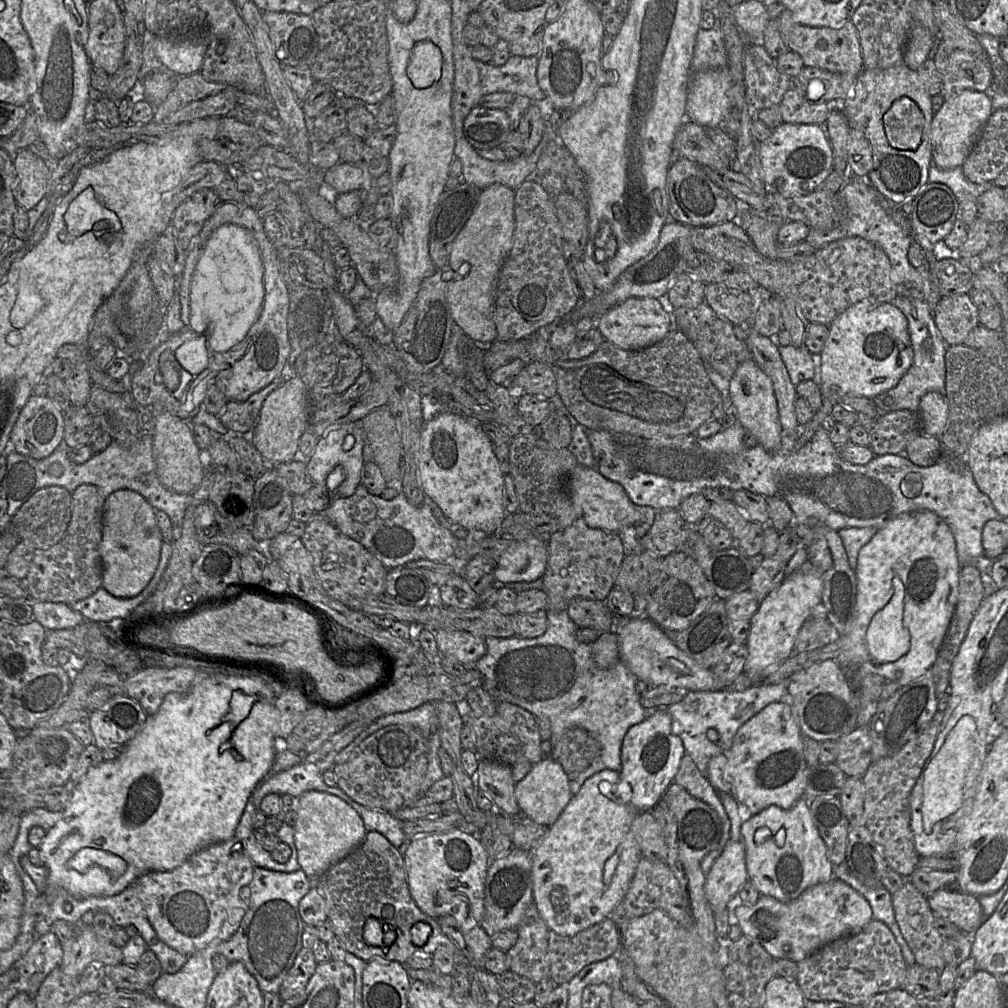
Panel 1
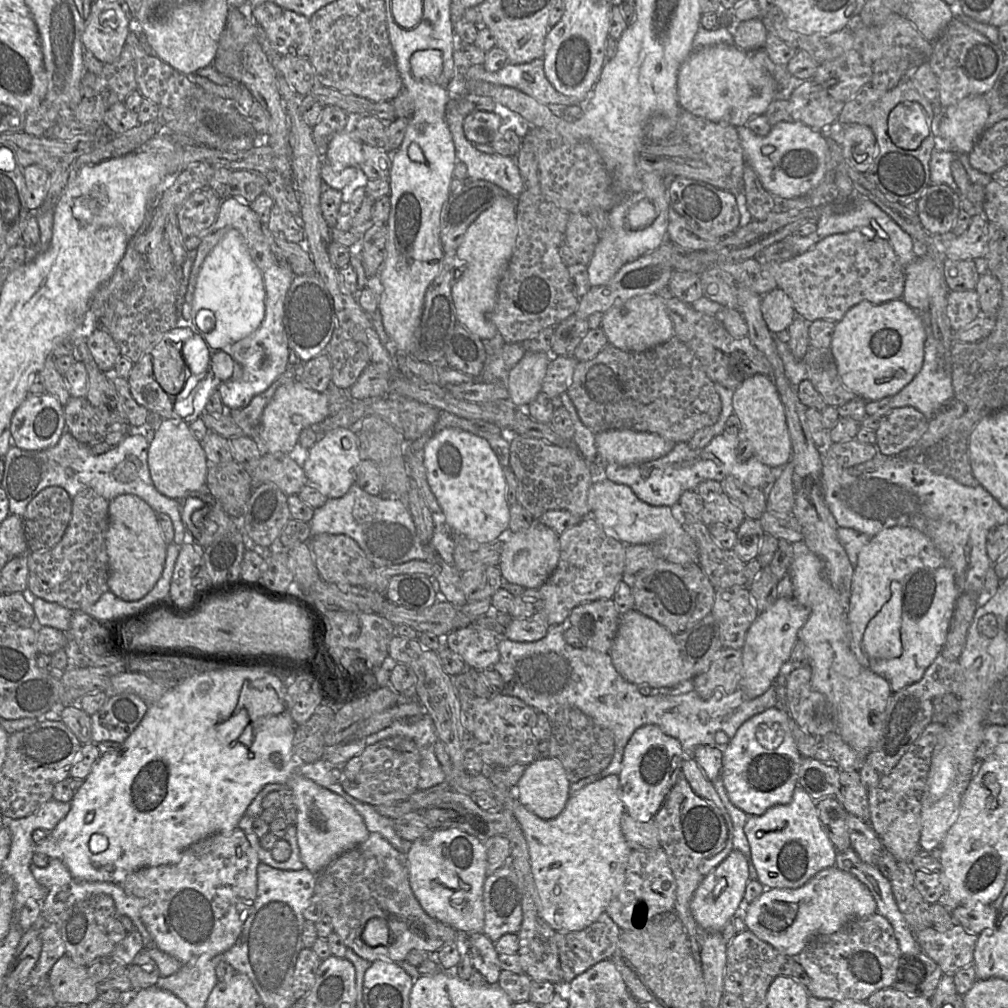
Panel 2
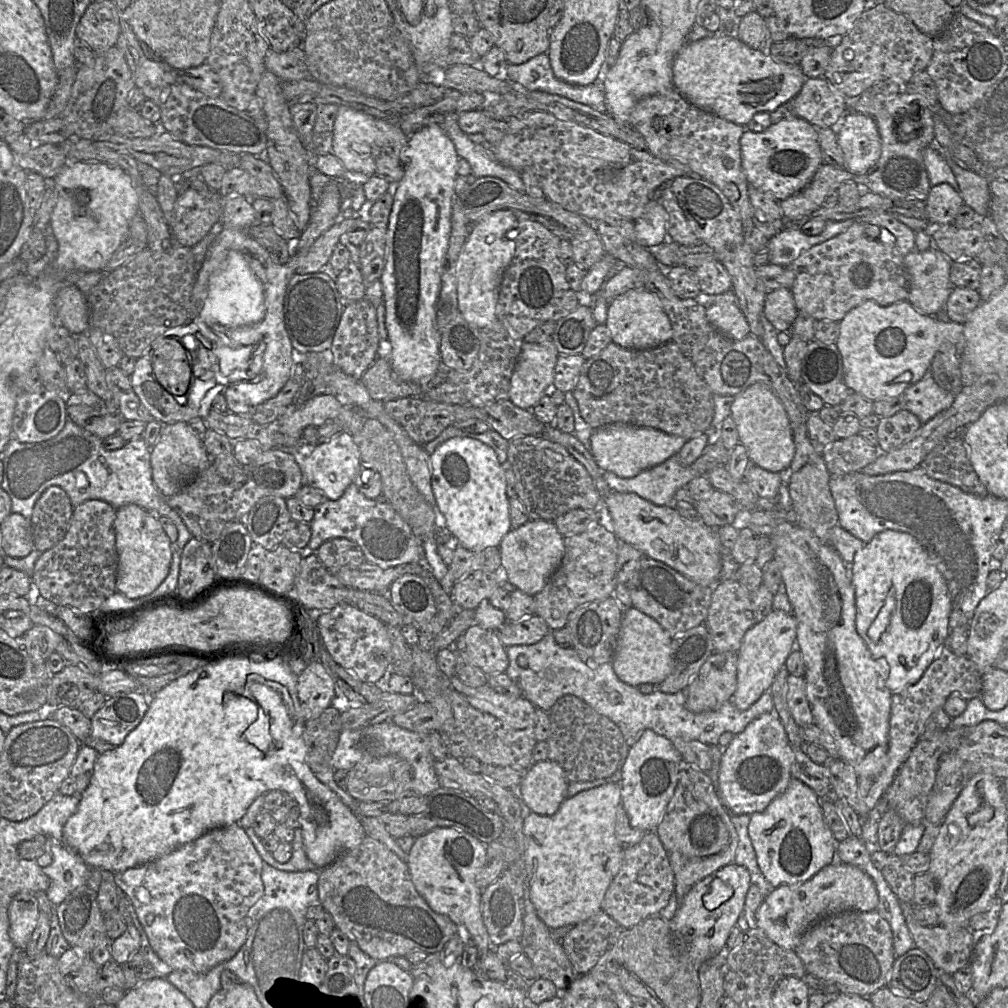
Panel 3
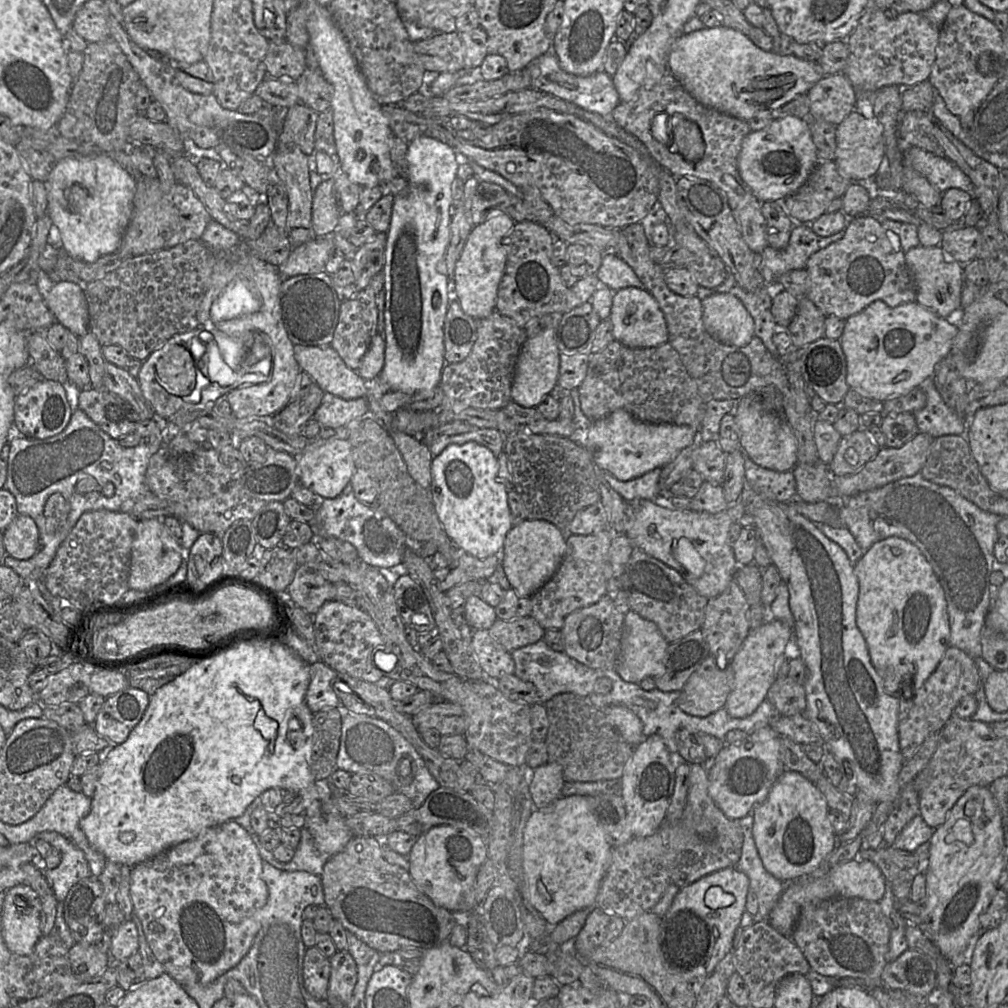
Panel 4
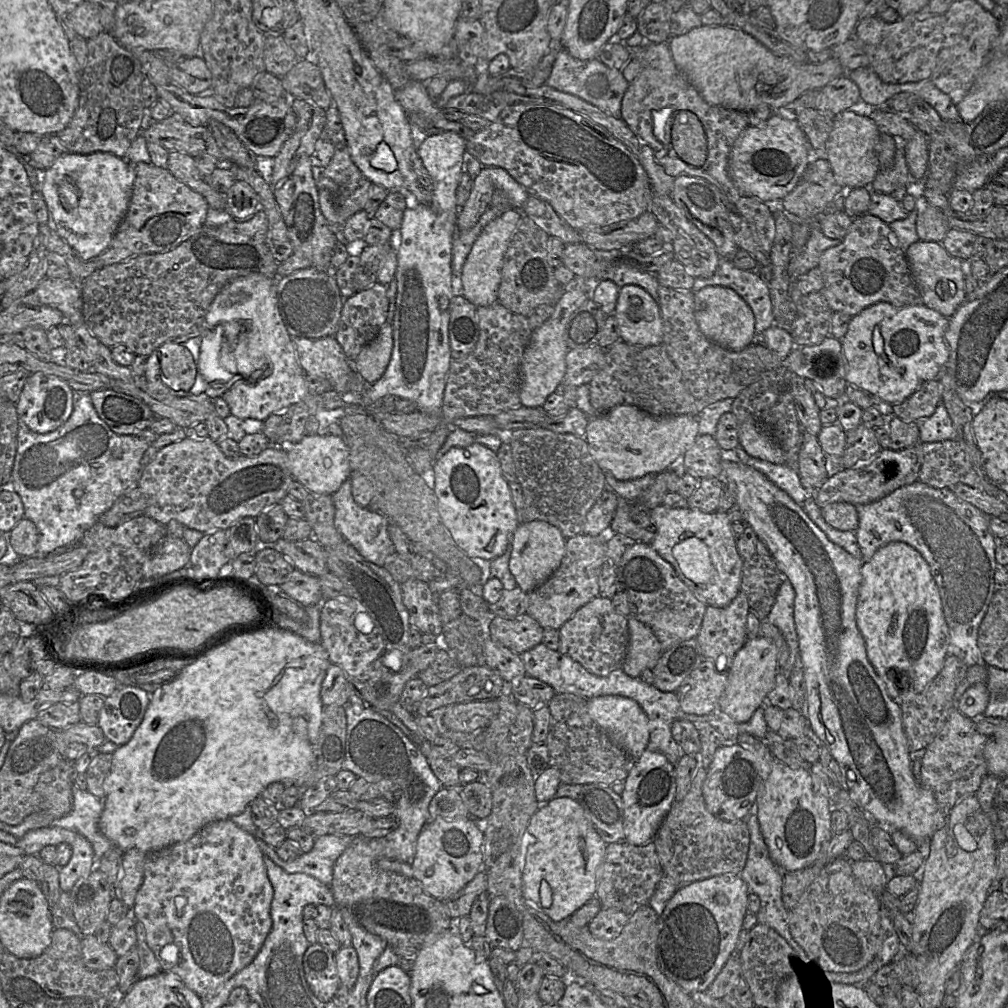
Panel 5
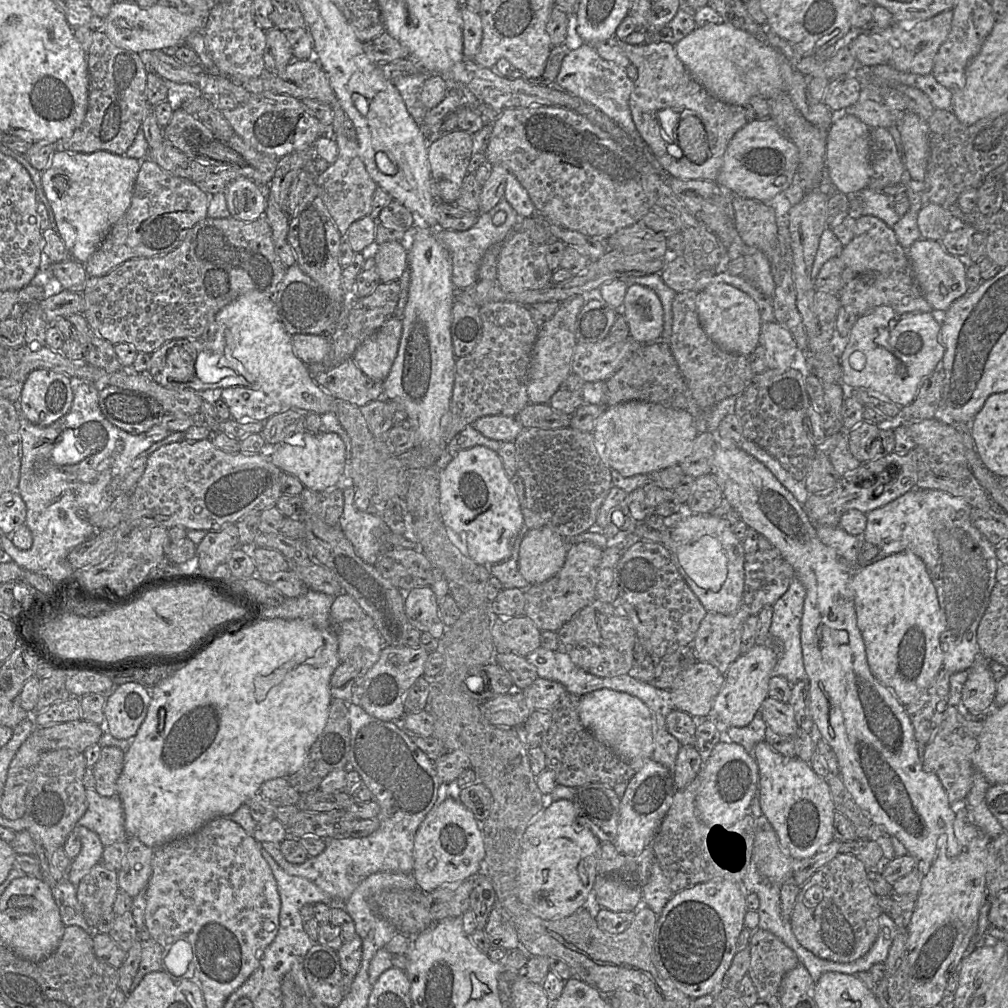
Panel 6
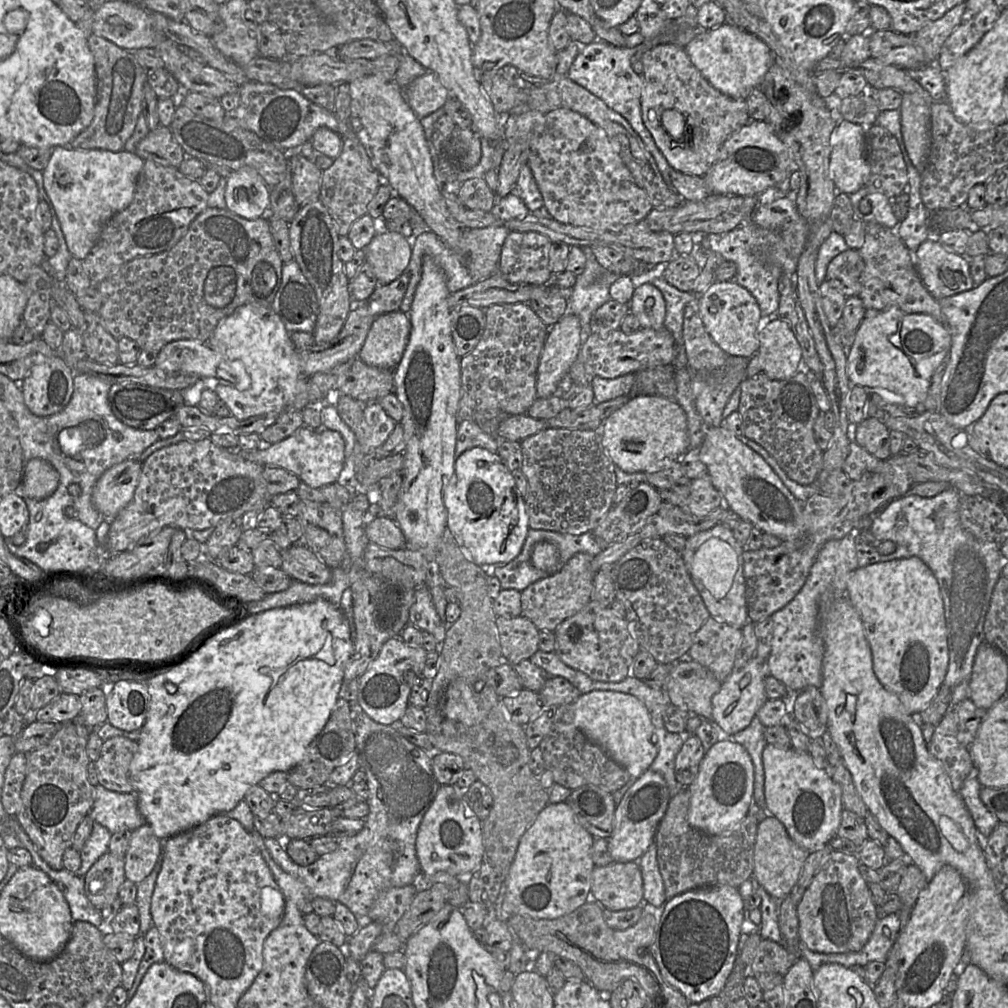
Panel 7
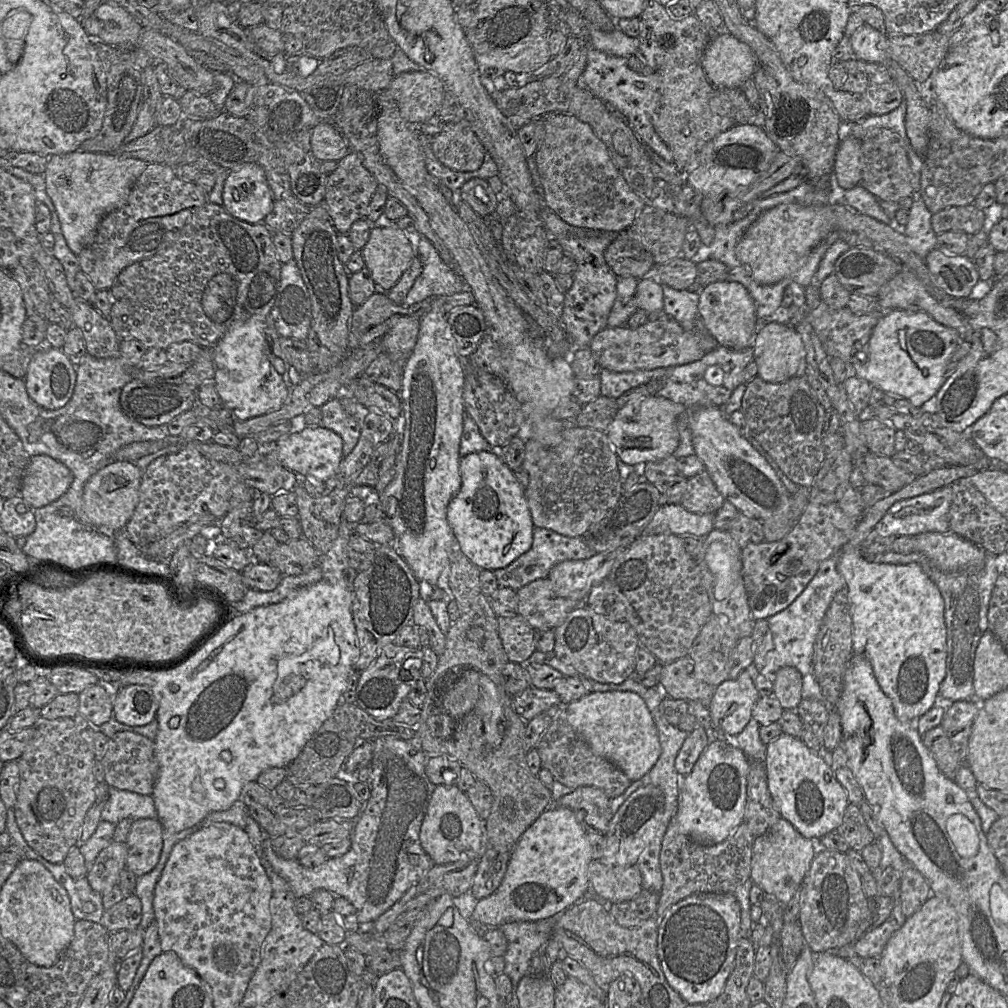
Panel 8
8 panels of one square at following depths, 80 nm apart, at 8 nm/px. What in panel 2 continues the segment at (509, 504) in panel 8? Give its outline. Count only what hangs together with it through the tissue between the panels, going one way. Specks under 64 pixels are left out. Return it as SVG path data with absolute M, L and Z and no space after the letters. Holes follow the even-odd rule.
M446 428L425 445L423 463L430 488L450 527L478 542L495 541L509 528L503 467L487 440L461 429Z

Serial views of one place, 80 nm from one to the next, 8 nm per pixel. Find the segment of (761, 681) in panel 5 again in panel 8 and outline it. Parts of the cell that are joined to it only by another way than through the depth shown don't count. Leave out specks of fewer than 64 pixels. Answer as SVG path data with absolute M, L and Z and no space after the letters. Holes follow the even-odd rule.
M752 664L737 678L727 679L715 688L709 705L713 727L731 735L739 734L745 728L760 698L754 685L755 672L760 673Z

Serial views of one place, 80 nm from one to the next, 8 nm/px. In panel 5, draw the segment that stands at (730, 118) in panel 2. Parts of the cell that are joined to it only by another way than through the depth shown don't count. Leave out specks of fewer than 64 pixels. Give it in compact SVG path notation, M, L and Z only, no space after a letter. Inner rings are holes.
M724 24L700 25L682 35L671 36L667 43L676 66L706 102L745 113L761 104L773 110L786 107L804 92L820 90L845 74L834 57L818 64L797 63L775 55L741 29Z

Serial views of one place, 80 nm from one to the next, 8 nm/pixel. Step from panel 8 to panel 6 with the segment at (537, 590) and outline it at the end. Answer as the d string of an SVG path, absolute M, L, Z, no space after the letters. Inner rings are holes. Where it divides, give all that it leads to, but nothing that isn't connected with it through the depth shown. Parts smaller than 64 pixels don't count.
M590 542L569 545L564 565L549 580L528 586L525 590L524 615L530 618L540 631L557 632L578 611L595 599L599 565L603 549Z

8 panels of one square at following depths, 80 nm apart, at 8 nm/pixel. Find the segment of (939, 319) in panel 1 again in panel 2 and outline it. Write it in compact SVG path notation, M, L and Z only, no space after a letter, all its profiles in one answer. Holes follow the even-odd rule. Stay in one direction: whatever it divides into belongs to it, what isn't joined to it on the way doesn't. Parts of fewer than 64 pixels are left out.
M951 291L946 313L953 332L969 326L980 314L978 294L973 291Z

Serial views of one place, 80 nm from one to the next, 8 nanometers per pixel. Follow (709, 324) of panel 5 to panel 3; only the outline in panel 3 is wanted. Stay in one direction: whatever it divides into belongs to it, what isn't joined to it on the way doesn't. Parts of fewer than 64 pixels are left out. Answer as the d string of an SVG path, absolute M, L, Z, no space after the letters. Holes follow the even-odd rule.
M719 303L706 308L708 321L733 340L742 340L750 334L747 319L734 303Z

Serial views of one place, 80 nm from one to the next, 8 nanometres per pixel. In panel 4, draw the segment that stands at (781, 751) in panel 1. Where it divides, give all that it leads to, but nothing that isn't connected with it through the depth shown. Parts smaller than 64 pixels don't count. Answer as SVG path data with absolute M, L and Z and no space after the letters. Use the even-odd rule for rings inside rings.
M768 725L719 751L708 773L708 793L726 817L732 820L745 817L767 798L771 787L785 770L780 746L781 737Z

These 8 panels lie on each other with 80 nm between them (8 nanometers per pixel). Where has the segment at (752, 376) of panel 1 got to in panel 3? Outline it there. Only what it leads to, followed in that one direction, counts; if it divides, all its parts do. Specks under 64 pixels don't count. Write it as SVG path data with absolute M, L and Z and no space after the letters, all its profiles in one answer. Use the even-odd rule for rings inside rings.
M754 383L736 395L731 416L738 430L739 443L745 446L750 463L775 473L790 467L795 454L791 424L783 404L766 384Z

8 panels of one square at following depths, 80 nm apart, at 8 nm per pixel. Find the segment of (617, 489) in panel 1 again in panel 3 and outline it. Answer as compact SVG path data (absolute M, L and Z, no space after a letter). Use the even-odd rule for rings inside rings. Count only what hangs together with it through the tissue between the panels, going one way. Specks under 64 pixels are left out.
M610 492L605 504L612 517L614 534L646 557L661 561L691 581L714 587L719 582L722 545L717 529L684 519L675 507L658 506L635 493Z

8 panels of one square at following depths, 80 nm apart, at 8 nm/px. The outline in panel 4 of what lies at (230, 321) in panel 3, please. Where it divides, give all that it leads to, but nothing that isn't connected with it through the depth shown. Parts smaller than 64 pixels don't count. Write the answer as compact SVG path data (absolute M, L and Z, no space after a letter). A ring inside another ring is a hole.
M244 277L231 279L210 308L213 321L226 321L243 315L252 314L260 309L257 295L249 288Z

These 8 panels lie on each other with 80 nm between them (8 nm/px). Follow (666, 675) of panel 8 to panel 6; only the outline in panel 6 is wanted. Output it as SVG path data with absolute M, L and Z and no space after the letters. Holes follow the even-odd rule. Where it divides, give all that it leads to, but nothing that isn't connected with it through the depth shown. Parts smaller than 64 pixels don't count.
M696 662L682 671L670 688L675 709L691 716L706 716L712 711L725 674L706 662Z

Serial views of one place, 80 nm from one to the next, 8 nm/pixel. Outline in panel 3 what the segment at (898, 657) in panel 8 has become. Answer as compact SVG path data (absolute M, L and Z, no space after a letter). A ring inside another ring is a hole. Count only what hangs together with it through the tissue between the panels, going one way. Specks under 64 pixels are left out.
M886 530L857 551L849 571L855 590L856 632L887 674L886 687L894 693L917 683L950 632L952 602L938 568L911 534Z

